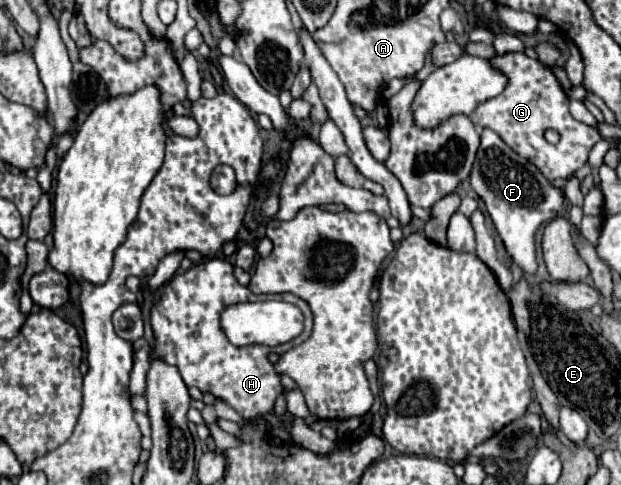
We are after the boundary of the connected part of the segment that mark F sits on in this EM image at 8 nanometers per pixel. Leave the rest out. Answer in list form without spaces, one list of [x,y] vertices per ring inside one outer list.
[[[489,128],[481,132],[481,146],[477,150],[477,160],[471,170],[471,188],[483,198],[509,256],[519,264],[525,274],[535,274],[535,232],[543,222],[553,220],[561,210],[561,190],[553,188],[551,182],[529,160],[515,154]]]

